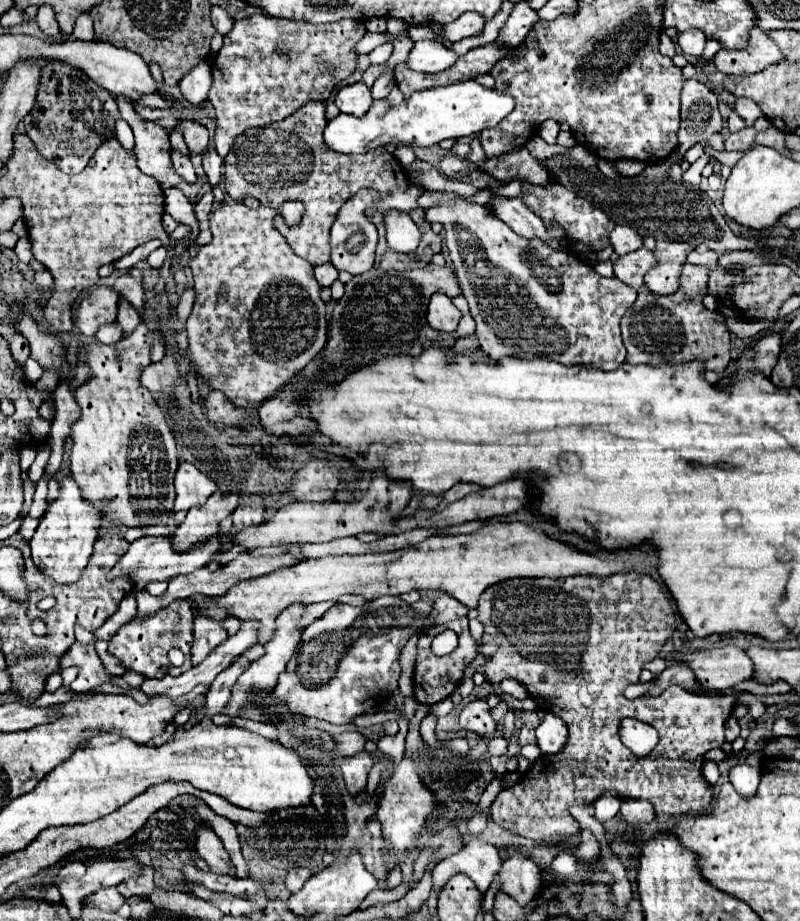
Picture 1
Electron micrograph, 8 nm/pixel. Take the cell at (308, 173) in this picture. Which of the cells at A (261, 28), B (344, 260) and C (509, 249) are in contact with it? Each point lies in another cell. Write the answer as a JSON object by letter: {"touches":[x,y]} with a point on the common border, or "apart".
{"A":{"touches":[270,122]},"B":{"touches":[337,213]},"C":{"touches":[443,241]}}

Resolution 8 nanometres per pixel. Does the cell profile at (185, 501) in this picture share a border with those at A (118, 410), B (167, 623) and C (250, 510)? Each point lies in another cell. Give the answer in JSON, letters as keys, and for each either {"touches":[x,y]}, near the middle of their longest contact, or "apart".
{"A":{"touches":[174,486]},"B":"apart","C":"apart"}

